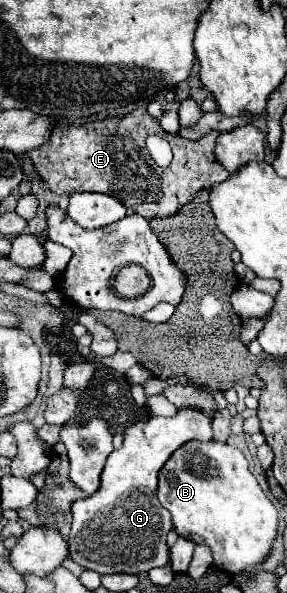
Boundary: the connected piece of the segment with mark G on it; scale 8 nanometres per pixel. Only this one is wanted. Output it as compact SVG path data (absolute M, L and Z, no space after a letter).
M181 407L175 417L151 417L147 421L137 421L125 429L123 447L113 451L101 473L101 487L95 495L75 501L73 527L69 537L69 553L75 563L85 569L93 569L101 575L105 573L131 573L143 575L153 567L167 565L167 533L171 529L171 513L157 499L157 473L167 463L167 459L189 441L211 441L213 439L213 415L197 407Z

